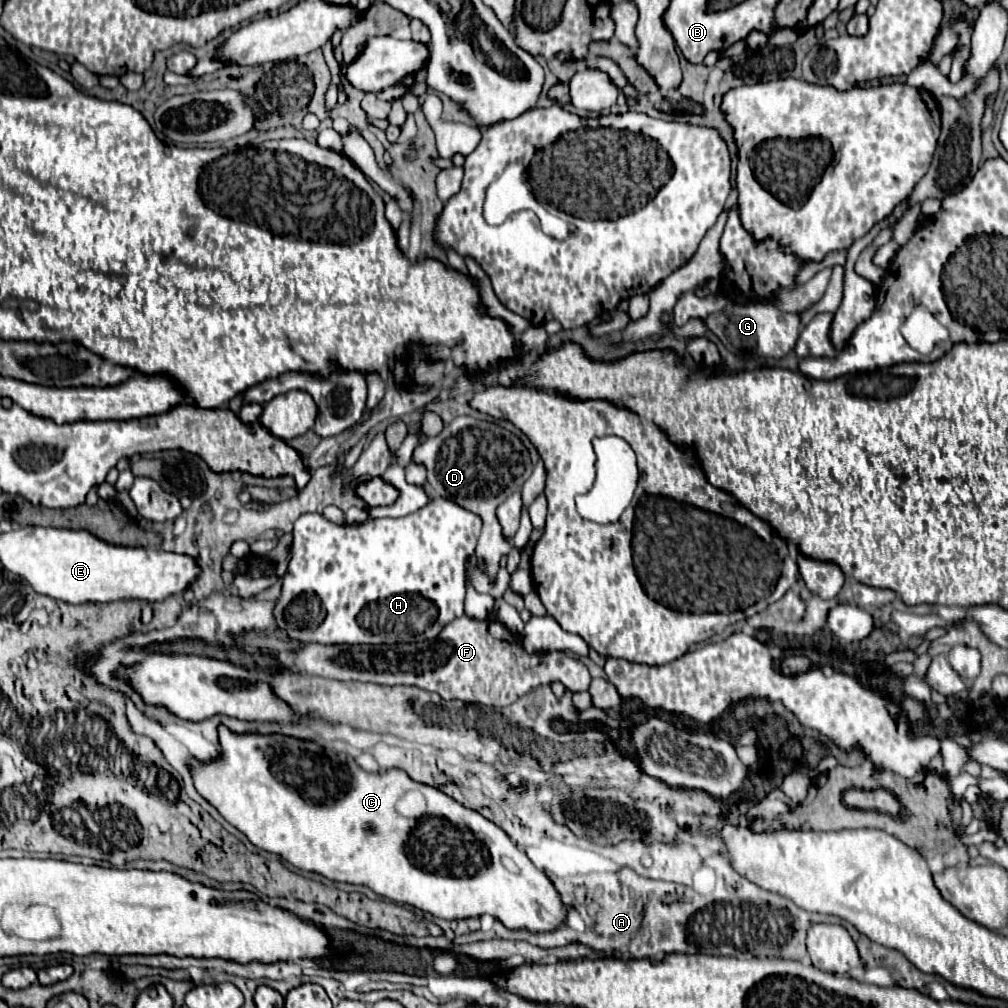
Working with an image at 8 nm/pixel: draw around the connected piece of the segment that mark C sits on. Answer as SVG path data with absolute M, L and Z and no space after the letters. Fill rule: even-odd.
M221 726L219 730L219 740L221 740L221 750L225 754L225 758L221 758L221 766L205 766L205 770L193 770L193 778L195 778L195 786L199 790L199 794L211 802L219 812L221 816L231 822L235 828L239 828L251 844L255 844L257 848L265 850L265 852L271 852L271 854L277 854L281 856L283 860L287 860L289 864L297 866L299 870L309 870L309 872L317 872L317 874L323 874L325 878L333 880L333 882L347 882L347 884L365 884L369 886L375 894L379 896L385 896L397 904L409 904L409 906L415 906L423 912L429 912L437 918L445 918L445 920L461 920L461 918L475 918L475 916L483 916L483 914L489 914L493 918L497 918L499 922L503 922L509 930L529 930L529 932L551 932L551 930L557 930L565 918L567 918L567 908L557 892L557 888L553 886L553 882L547 878L547 874L543 870L539 870L529 858L525 852L521 852L511 840L509 836L499 828L495 826L493 822L489 822L487 818L483 818L481 814L477 814L475 810L465 810L465 806L461 806L459 802L453 802L453 798L449 798L447 794L443 794L441 790L433 790L433 786L425 786L425 784L419 784L419 782L413 782L403 770L387 770L387 772L381 772L381 774L369 774L365 770L361 770L357 766L357 770L347 770L347 768L341 768L337 770L327 770L323 768L323 756L321 756L321 748L315 746L315 744L309 744L309 742L301 742L301 740L295 740L295 738L287 738L287 736L259 736L259 734L245 734L245 736L237 736L233 732L229 732L225 726ZM409 790L419 790L425 798L427 804L435 804L435 812L427 812L427 824L419 830L421 830L421 856L419 860L415 858L415 854L411 854L407 850L407 840L411 836L411 830L415 828L415 820L413 818L401 818L395 810L395 804L403 798L403 794L407 794Z

